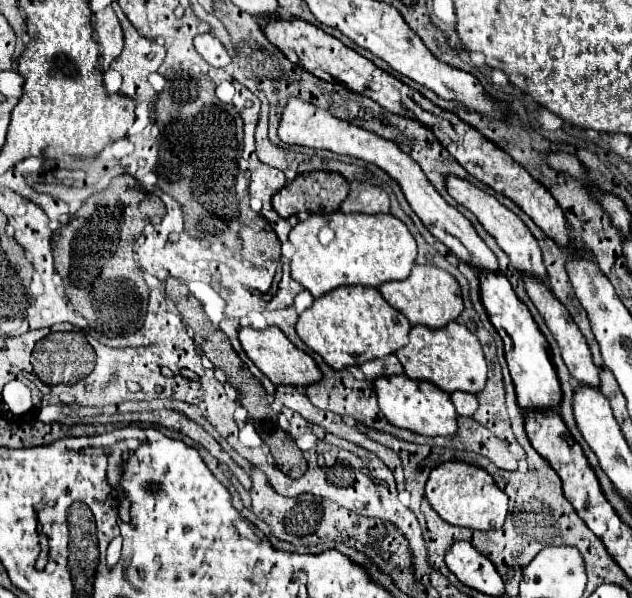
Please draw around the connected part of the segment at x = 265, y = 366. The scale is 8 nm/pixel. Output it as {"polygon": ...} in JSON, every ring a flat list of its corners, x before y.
{"polygon":[[251,326,239,328,239,342,245,354,251,358,251,362,273,382,273,384,289,384,289,386,307,386,311,382,317,382,321,378,321,370,317,368,315,360,305,354,303,350,295,348,291,342,287,342,287,336,277,328,269,326,265,330,255,330]]}

